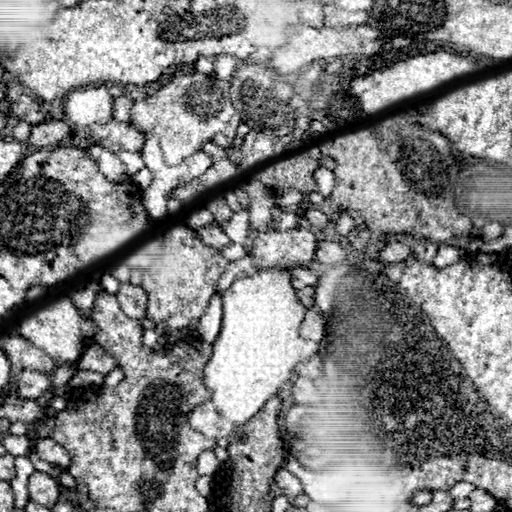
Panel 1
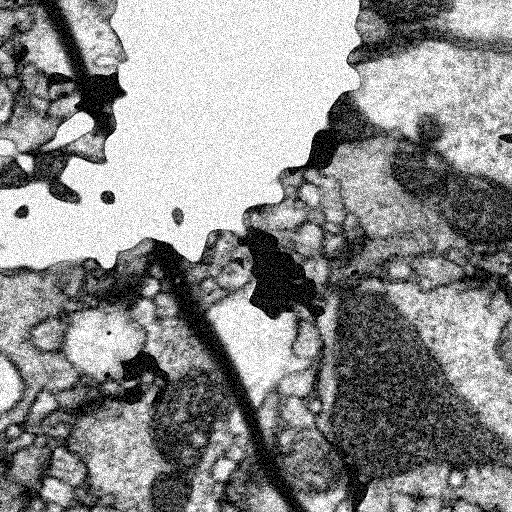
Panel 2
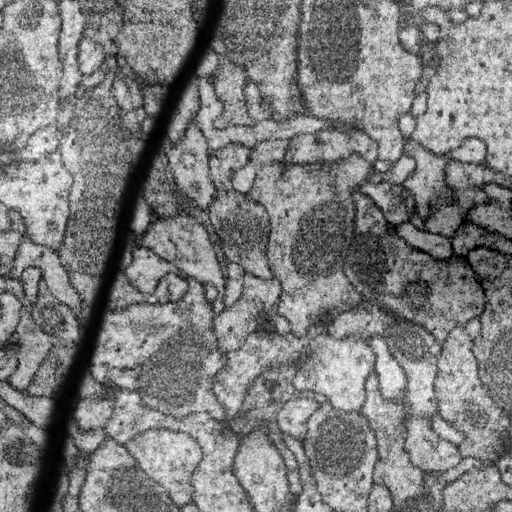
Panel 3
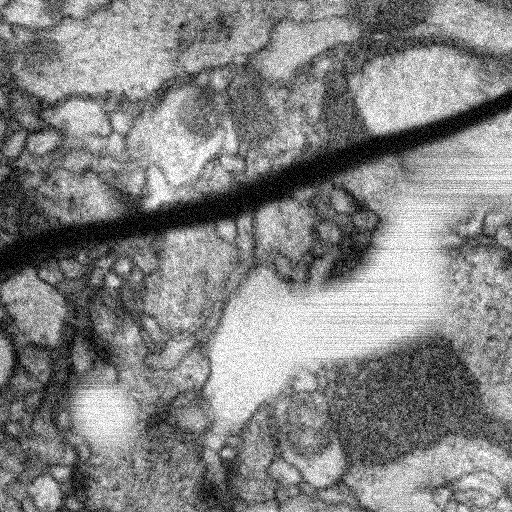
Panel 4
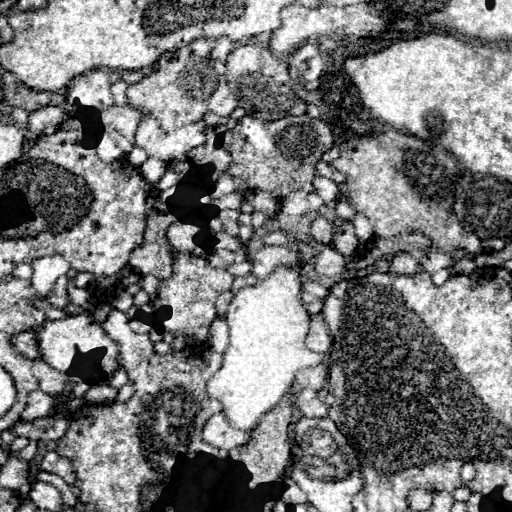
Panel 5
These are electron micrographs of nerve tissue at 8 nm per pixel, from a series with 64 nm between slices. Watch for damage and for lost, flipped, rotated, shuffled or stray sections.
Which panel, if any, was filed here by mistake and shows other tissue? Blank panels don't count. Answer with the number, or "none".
3

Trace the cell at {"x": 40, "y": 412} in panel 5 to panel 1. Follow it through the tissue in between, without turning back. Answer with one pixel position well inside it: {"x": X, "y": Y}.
{"x": 30, "y": 385}

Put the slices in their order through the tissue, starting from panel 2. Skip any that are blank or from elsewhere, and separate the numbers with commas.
2, 5, 1, 4

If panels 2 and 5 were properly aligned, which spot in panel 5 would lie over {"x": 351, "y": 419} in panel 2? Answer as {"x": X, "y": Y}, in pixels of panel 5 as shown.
{"x": 363, "y": 413}

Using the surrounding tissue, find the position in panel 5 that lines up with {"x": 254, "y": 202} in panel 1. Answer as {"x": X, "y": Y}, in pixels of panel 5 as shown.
{"x": 261, "y": 216}

